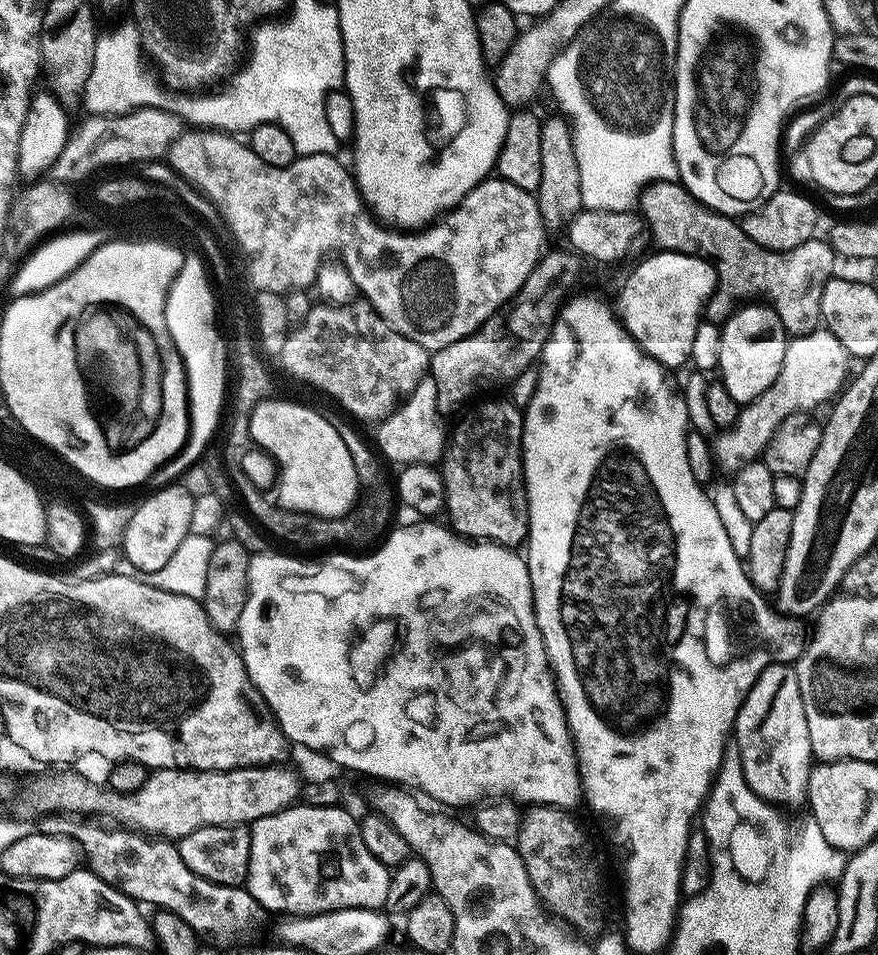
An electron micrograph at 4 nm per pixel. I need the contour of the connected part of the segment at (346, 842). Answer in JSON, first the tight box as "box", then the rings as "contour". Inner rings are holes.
{"box":[246,802,390,916],"contour":[[[297,802],[290,808],[284,808],[278,814],[270,814],[258,818],[250,825],[252,841],[250,842],[250,866],[248,867],[248,879],[246,887],[248,893],[256,899],[257,905],[268,912],[280,912],[276,914],[287,914],[290,916],[313,916],[323,912],[333,912],[334,910],[346,910],[347,908],[375,908],[377,910],[384,908],[386,902],[386,890],[390,888],[390,869],[378,862],[370,850],[366,850],[366,842],[362,842],[360,833],[359,819],[354,815],[351,816],[344,806],[333,808],[315,808],[312,805],[303,802]]]}

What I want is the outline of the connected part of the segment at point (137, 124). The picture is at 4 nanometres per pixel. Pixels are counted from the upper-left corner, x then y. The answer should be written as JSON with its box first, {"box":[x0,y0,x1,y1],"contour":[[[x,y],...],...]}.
{"box":[50,108,186,186],"contour":[[[138,108],[122,116],[88,114],[85,117],[77,128],[75,125],[71,129],[66,146],[62,146],[62,154],[58,154],[50,169],[51,179],[65,186],[73,186],[91,172],[111,164],[140,164],[143,160],[167,157],[168,149],[186,128],[185,121],[161,108]]]}

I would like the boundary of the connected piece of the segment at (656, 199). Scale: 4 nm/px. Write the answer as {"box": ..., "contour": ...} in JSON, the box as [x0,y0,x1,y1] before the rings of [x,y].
{"box":[638,180,796,308],"contour":[[[655,180],[647,184],[638,197],[638,212],[646,225],[646,232],[652,235],[655,247],[669,252],[687,252],[689,254],[703,253],[705,257],[714,261],[714,267],[721,289],[728,292],[737,292],[744,298],[759,298],[769,308],[778,306],[778,302],[784,302],[784,298],[790,298],[796,292],[796,280],[788,280],[788,252],[771,252],[750,238],[740,229],[739,223],[733,217],[721,216],[700,200],[688,193],[688,189],[676,180]]]}

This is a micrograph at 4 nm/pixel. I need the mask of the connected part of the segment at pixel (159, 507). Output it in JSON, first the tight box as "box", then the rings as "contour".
{"box":[122,483,194,574],"contour":[[[171,483],[167,487],[155,489],[141,504],[135,505],[135,512],[126,526],[122,551],[124,556],[137,568],[140,574],[147,574],[154,570],[162,570],[174,550],[182,543],[182,538],[190,534],[190,514],[194,514],[194,496],[186,489],[179,488],[179,483]]]}

